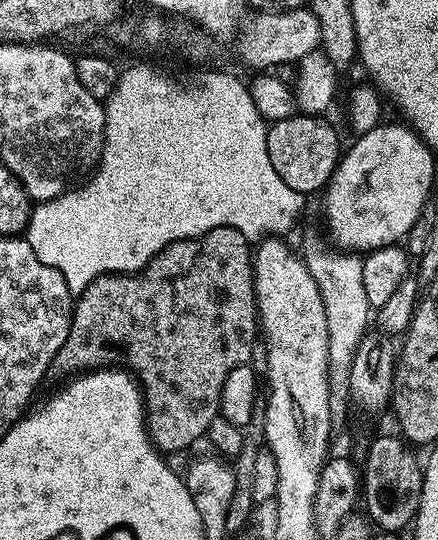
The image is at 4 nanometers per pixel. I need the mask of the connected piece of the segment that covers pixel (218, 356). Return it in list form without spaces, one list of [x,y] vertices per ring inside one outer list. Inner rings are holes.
[[[217,227],[203,237],[166,245],[138,273],[99,277],[89,283],[74,302],[69,335],[51,360],[50,376],[66,378],[127,361],[126,368],[141,386],[147,434],[155,448],[164,455],[189,448],[198,437],[206,434],[209,423],[220,416],[221,387],[225,387],[229,371],[252,360],[251,344],[257,341],[252,260],[252,246],[241,231],[233,227]]]

